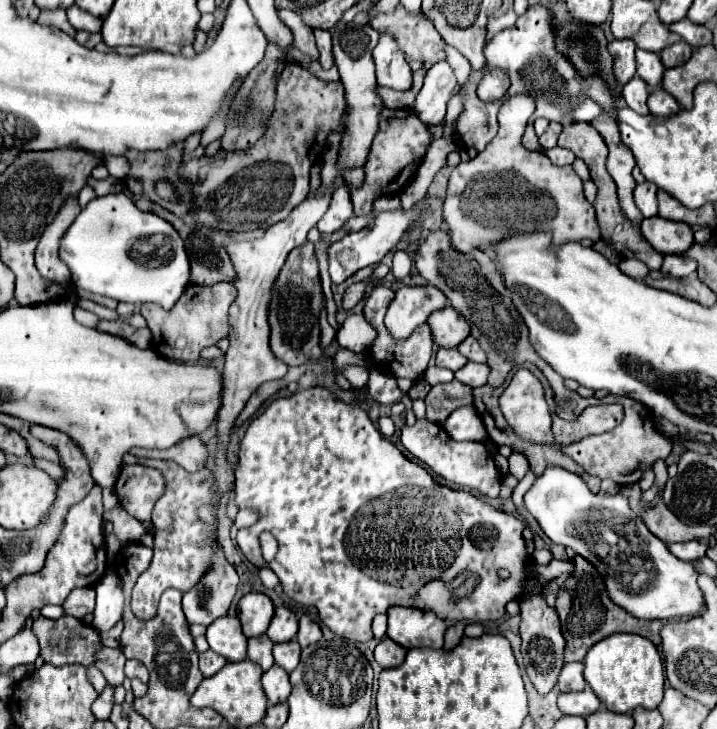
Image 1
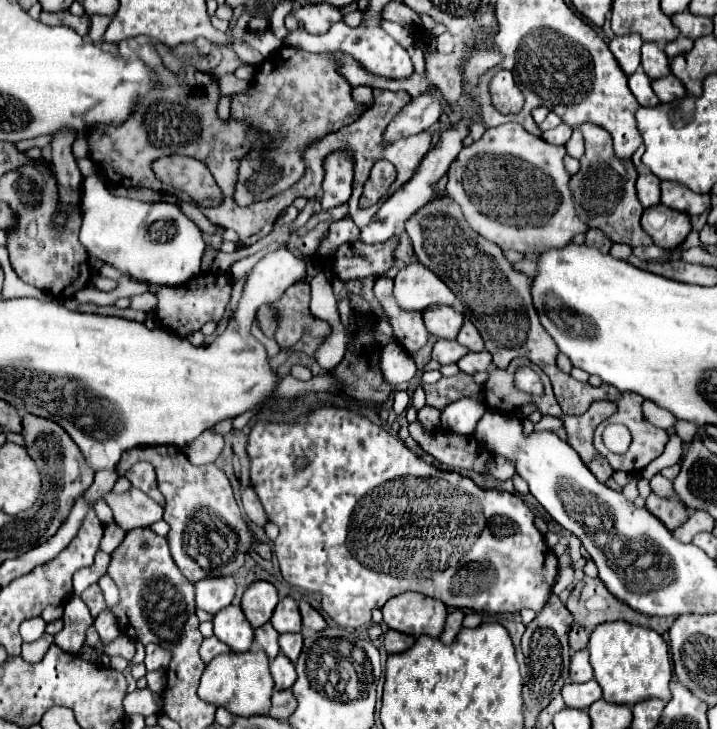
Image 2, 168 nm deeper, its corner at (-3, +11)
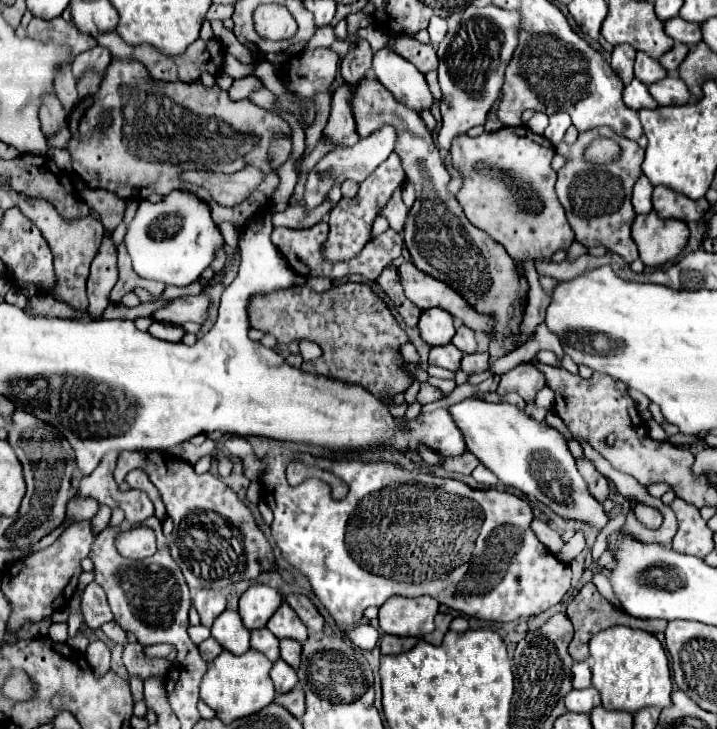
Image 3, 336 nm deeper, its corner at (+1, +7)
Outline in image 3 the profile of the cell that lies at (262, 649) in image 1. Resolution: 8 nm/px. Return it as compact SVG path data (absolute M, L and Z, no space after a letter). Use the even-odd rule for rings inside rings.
M266 627L252 631L252 641L250 641L250 645L252 645L252 649L264 653L270 661L278 661L278 659L280 659L278 639L276 639Z

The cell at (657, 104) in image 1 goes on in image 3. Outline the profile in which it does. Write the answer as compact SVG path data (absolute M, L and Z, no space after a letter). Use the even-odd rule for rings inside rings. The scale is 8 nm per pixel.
M664 77L662 81L652 83L648 89L658 105L684 105L690 99L690 91L680 77Z

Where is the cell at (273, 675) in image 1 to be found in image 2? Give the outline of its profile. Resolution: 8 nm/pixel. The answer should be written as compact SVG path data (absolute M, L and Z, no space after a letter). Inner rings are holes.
M282 653L270 663L270 673L274 679L274 689L282 691L282 689L290 689L296 681L296 671L294 665L290 663L288 657L284 657Z

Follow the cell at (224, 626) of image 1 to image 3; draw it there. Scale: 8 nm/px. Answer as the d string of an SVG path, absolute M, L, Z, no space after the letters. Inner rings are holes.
M224 611L212 625L212 637L230 653L242 655L250 649L250 631L234 611Z

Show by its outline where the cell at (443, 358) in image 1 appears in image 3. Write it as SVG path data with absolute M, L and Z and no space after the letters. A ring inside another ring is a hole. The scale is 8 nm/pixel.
M452 343L430 349L430 365L442 367L442 369L458 371L462 357L464 357L464 353L460 349L456 349Z

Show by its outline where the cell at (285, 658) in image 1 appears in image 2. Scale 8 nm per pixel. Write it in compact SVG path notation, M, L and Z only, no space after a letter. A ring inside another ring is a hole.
M284 633L280 635L282 653L294 663L302 651L302 635L300 633Z

